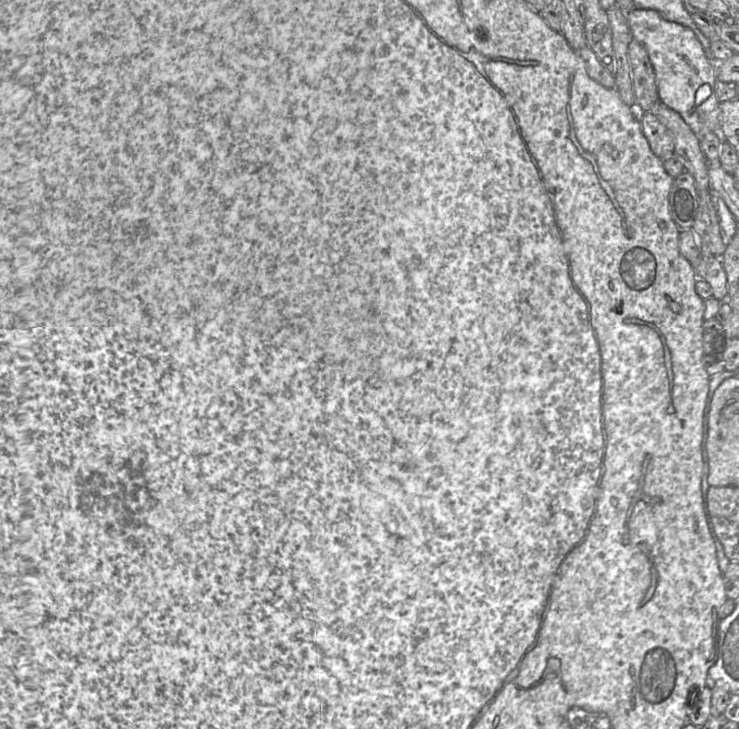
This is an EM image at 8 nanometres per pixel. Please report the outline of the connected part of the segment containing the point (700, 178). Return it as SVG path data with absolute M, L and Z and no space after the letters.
M659 101L650 111L669 129L674 137L675 153L682 159L685 171L689 172L698 191L710 190L707 161L700 141L689 125L676 111Z

